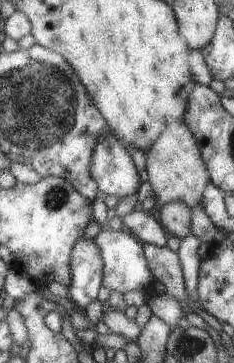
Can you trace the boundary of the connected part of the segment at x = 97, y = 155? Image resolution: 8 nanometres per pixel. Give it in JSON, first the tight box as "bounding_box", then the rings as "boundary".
{"bounding_box":[90,132,141,200],"boundary":[[[108,132],[100,134],[99,138],[95,141],[95,145],[91,151],[90,174],[102,193],[114,195],[118,200],[121,197],[134,193],[141,184],[140,177],[136,173],[136,169],[134,169],[134,165],[130,159],[130,154],[124,149],[123,144],[117,137]]]}

